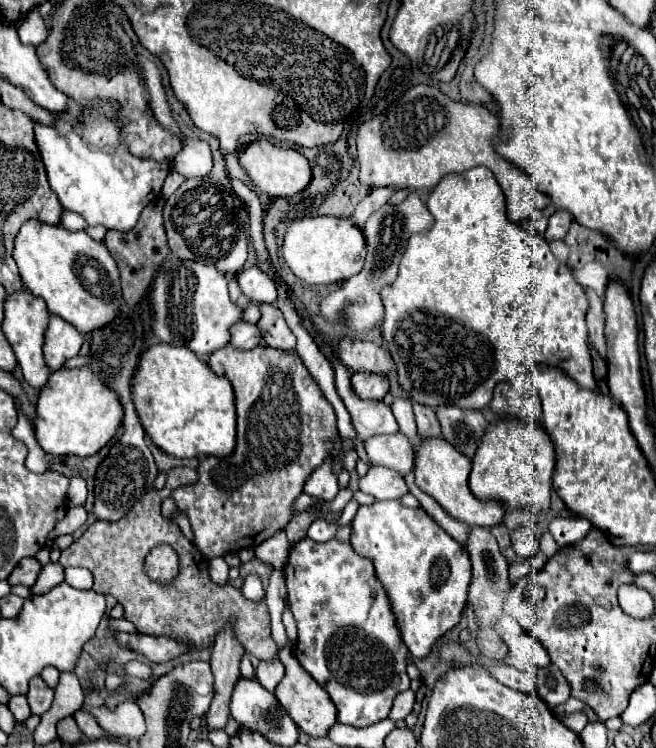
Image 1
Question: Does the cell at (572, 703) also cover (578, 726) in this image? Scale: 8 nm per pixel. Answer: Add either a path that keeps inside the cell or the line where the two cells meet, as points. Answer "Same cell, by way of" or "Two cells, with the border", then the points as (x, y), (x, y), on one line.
Two cells, with the border (561, 719), (562, 716), (564, 716), (564, 712), (576, 713), (584, 709)

